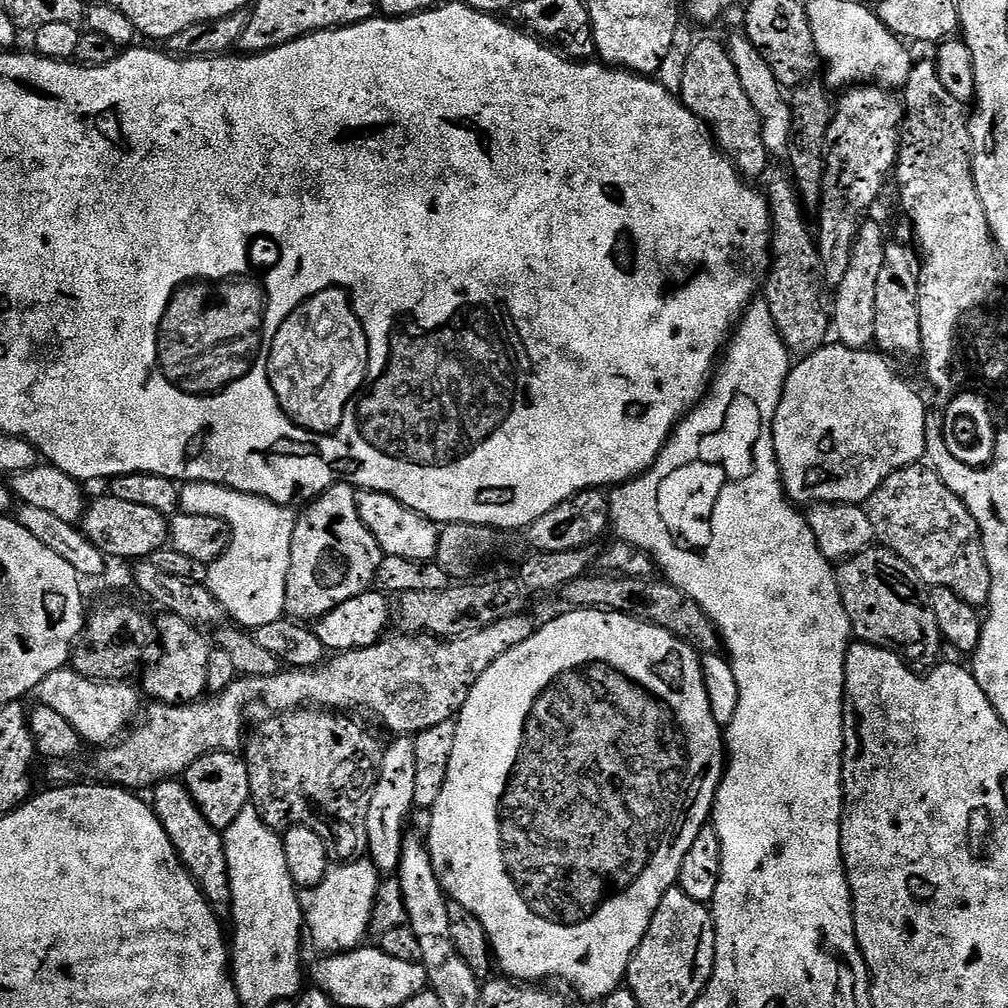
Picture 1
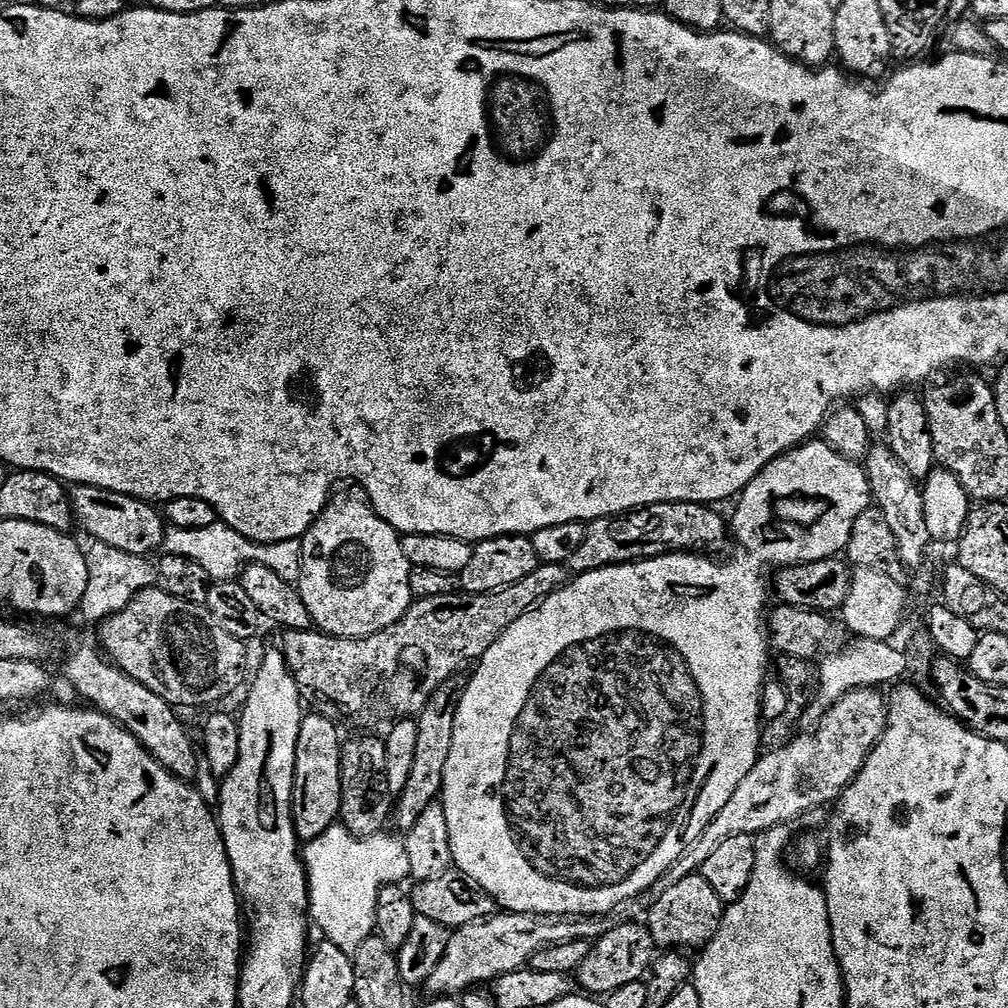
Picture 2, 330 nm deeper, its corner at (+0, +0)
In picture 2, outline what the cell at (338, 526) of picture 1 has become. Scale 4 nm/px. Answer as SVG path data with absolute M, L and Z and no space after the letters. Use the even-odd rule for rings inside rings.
M344 496L341 500L333 499L325 508L324 512L316 519L314 526L308 533L302 537L302 568L301 576L298 579L298 587L300 589L300 597L302 602L306 602L306 610L312 616L313 625L319 631L328 633L329 636L351 636L359 638L362 636L373 636L382 630L392 628L401 620L412 607L414 597L410 590L410 574L412 573L412 563L406 558L406 554L402 554L402 546L400 541L401 533L395 532L379 514L372 509L371 503L367 499L355 500L352 496Z

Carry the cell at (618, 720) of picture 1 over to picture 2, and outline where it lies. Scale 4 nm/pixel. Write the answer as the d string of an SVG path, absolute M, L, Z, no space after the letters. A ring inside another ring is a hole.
M813 438L767 464L740 493L735 501L736 513L730 516L730 536L735 543L736 540L740 543L740 549L729 560L719 564L716 561L719 559L708 554L675 552L669 556L655 556L653 560L582 572L522 614L479 659L474 668L476 673L472 681L470 678L465 683L457 708L453 746L446 761L442 791L453 865L474 878L505 912L612 914L622 902L652 888L664 871L682 858L702 830L706 830L718 810L730 802L730 794L738 790L738 782L750 774L758 759L762 725L760 696L770 676L770 637L766 623L770 575L773 570L818 562L843 553L858 514L865 512L872 503L872 487L863 467L836 452L823 439Z

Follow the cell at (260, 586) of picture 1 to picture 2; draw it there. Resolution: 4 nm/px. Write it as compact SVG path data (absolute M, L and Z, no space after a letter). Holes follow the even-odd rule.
M220 522L209 523L205 530L167 531L164 537L165 553L167 555L188 557L205 567L214 582L227 582L237 579L248 564L269 566L280 578L297 581L302 568L301 539L288 539L286 542L256 544L246 539L242 533L234 531Z

